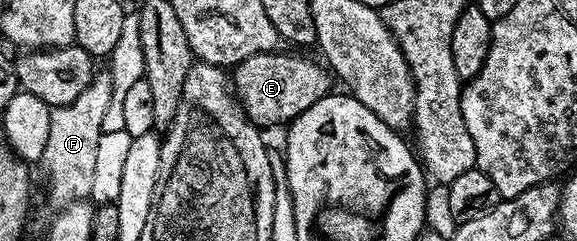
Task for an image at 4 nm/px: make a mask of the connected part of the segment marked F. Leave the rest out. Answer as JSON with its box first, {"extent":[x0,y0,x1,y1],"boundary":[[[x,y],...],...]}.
{"extent":[41,71,112,207],"boundary":[[[99,71],[73,103],[52,108],[49,139],[45,143],[41,165],[47,168],[47,173],[51,176],[51,201],[56,207],[90,198],[98,139],[103,134],[101,121],[112,98],[111,76],[107,71]]]}

